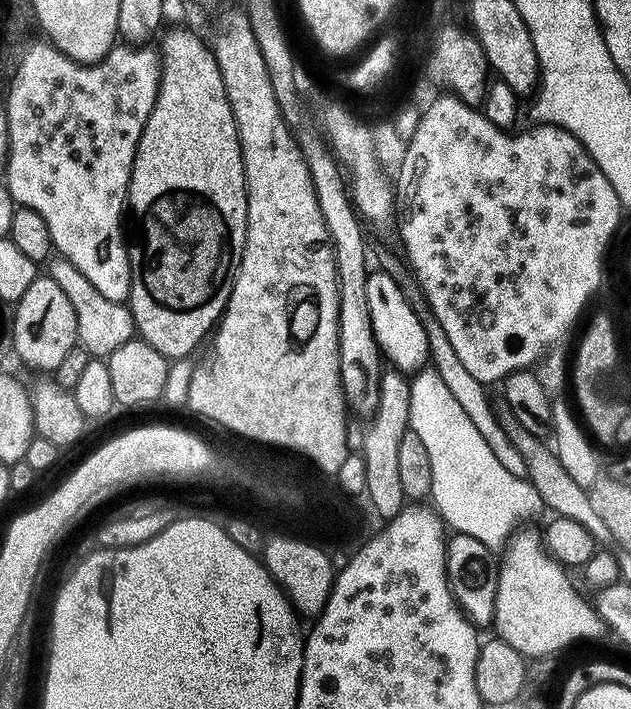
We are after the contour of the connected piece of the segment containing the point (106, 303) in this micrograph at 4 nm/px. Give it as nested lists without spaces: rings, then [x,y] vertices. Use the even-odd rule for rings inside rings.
[[[52,258],[47,261],[46,274],[66,294],[70,306],[74,306],[76,319],[76,339],[78,344],[88,352],[92,358],[106,358],[118,346],[130,342],[137,335],[136,323],[132,317],[132,310],[127,303],[106,298],[98,290],[94,290],[94,282],[74,266],[74,262],[63,258]]]

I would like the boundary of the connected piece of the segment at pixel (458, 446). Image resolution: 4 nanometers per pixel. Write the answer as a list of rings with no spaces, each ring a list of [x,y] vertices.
[[[432,366],[415,373],[410,380],[410,418],[411,430],[422,438],[423,445],[430,456],[432,484],[430,489],[431,503],[441,520],[453,533],[470,534],[478,538],[482,546],[500,550],[508,543],[508,537],[517,531],[542,505],[538,490],[527,478],[514,477],[498,462],[498,457],[490,450],[489,444],[478,434],[477,427],[470,422],[457,399],[450,394],[449,387]]]

